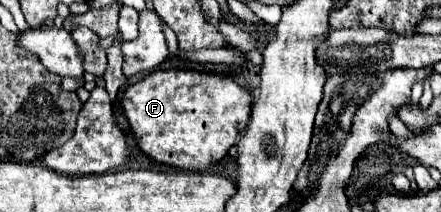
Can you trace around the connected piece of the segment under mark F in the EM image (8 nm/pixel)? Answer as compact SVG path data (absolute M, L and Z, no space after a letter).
M157 69L127 87L121 105L135 141L153 161L189 171L219 163L249 123L253 97L233 77L195 69Z

